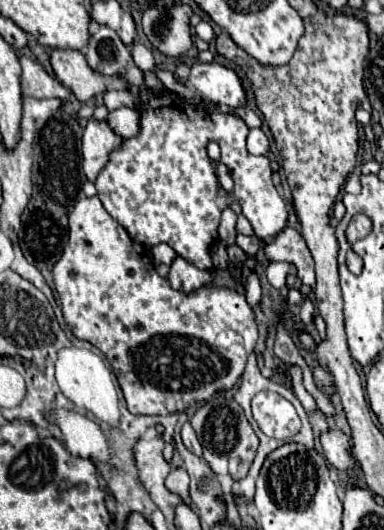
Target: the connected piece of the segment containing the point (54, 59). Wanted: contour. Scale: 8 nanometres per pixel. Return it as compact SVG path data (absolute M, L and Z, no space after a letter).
M54 48L50 54L50 64L56 78L72 90L72 94L86 102L96 94L113 90L128 90L127 83L121 78L106 78L94 72L84 54L76 50L58 50Z

